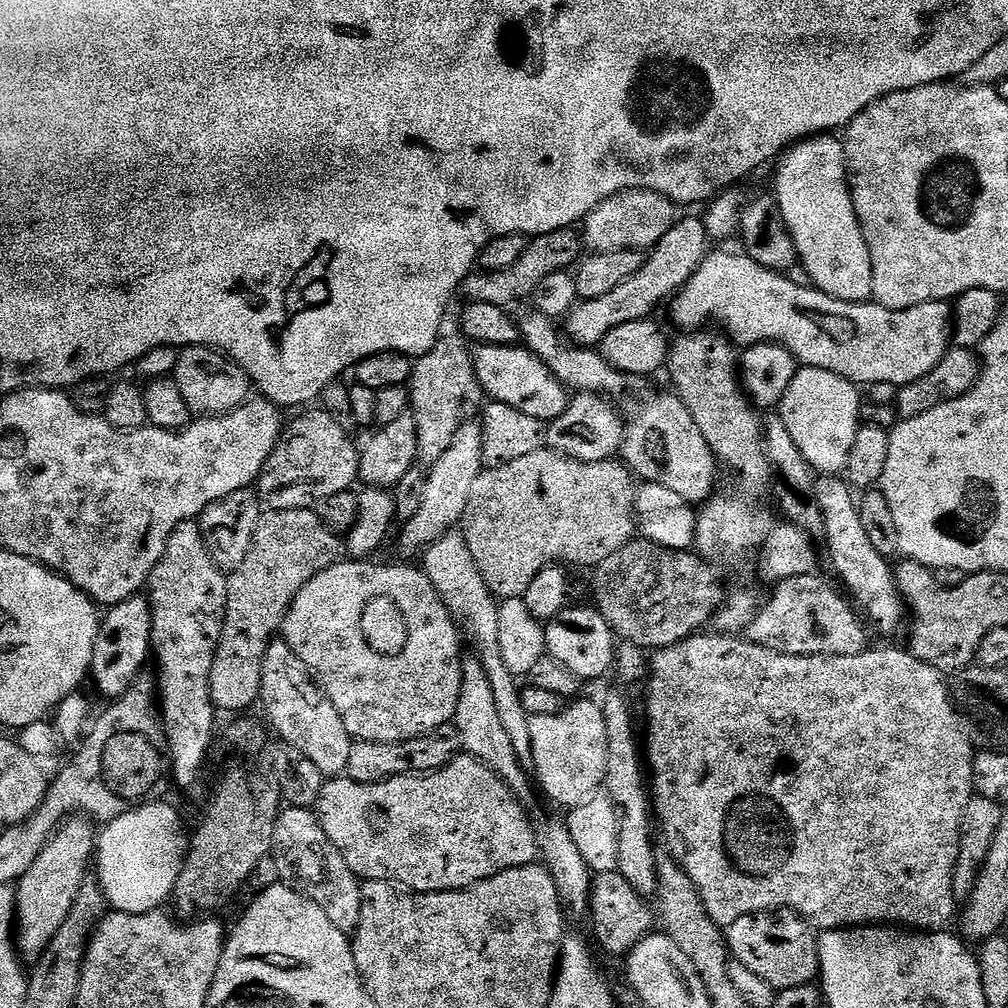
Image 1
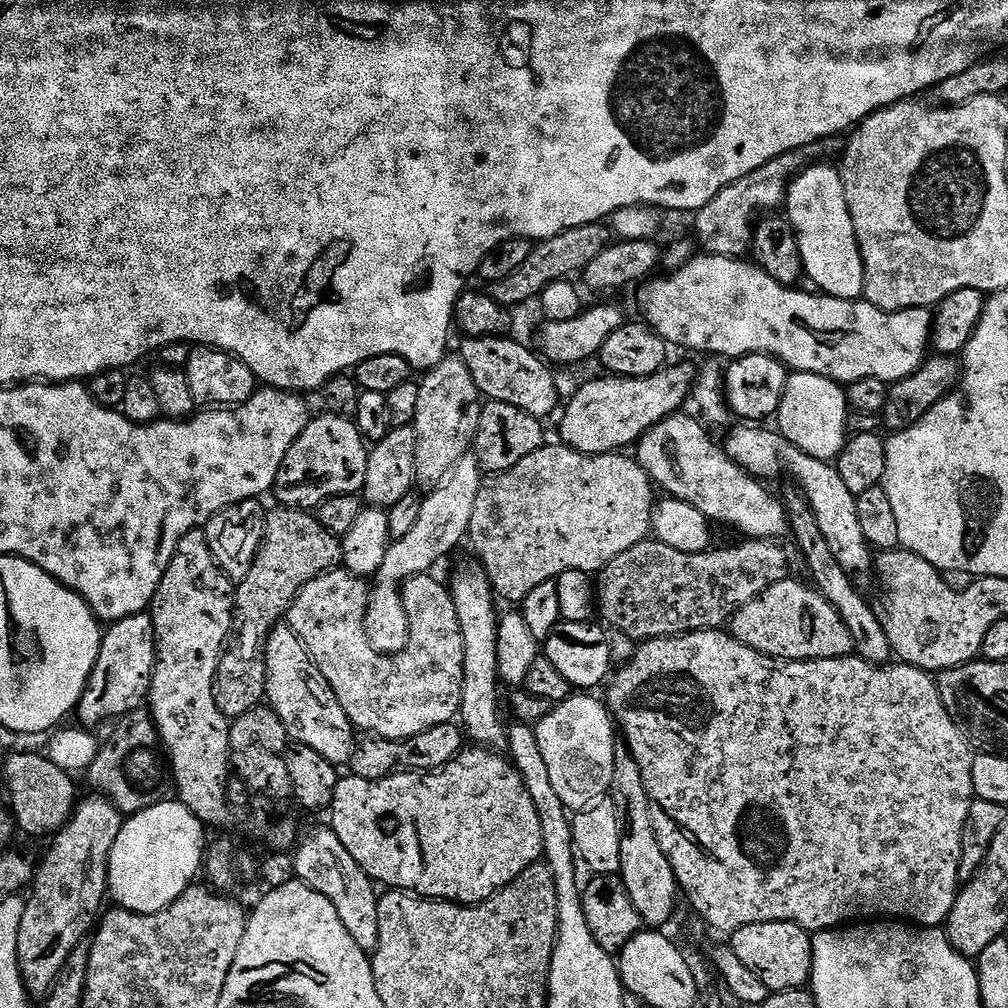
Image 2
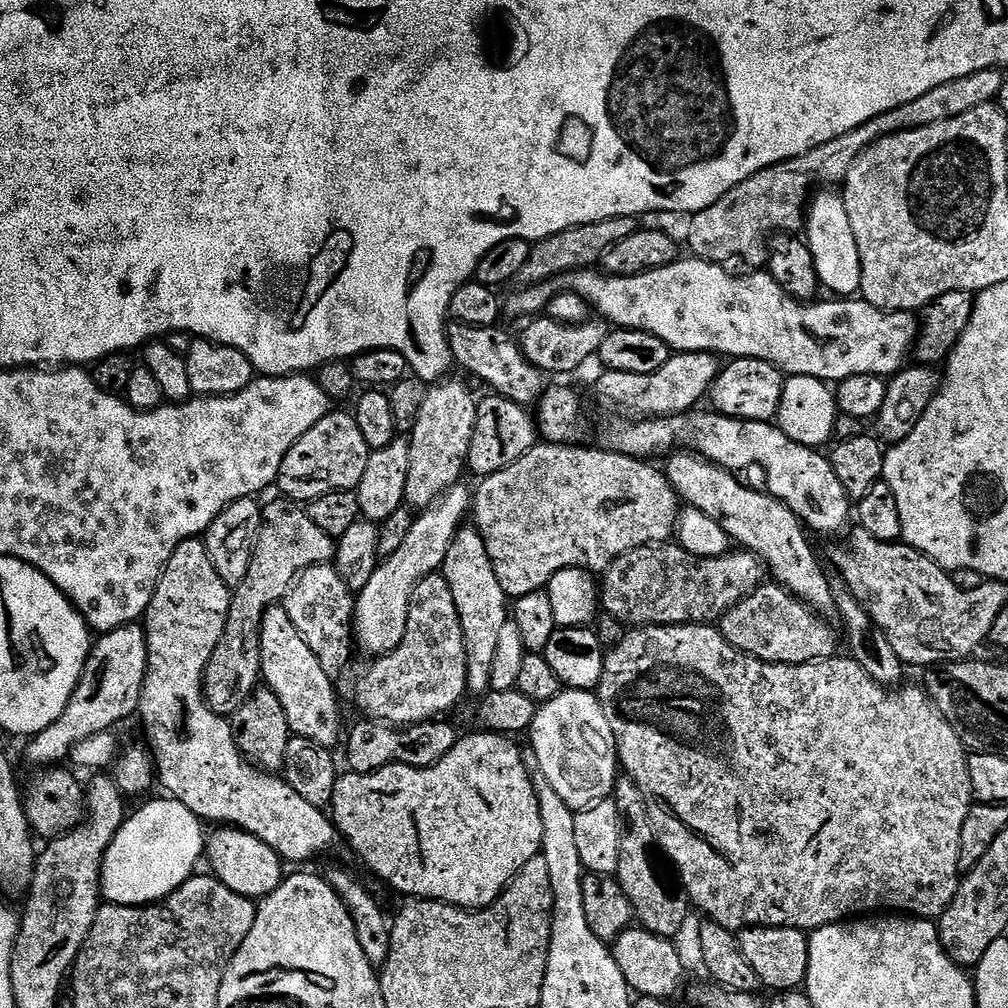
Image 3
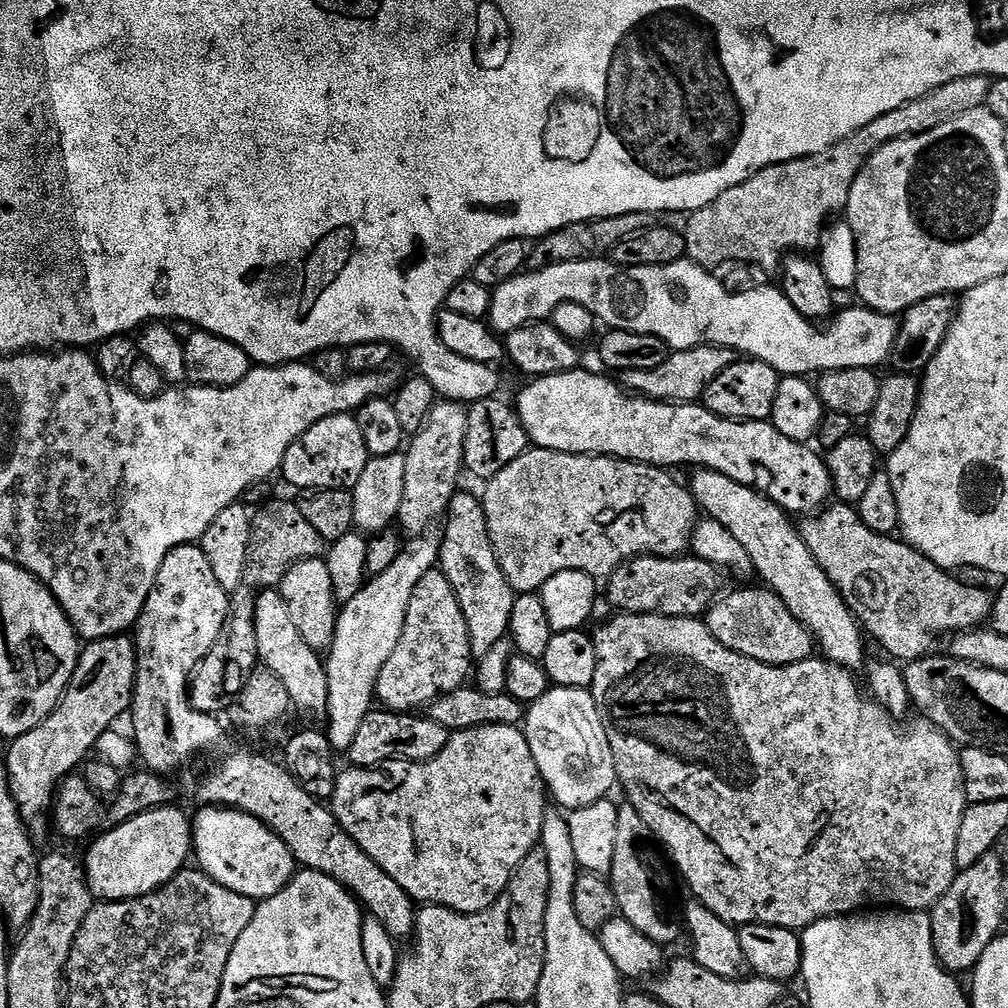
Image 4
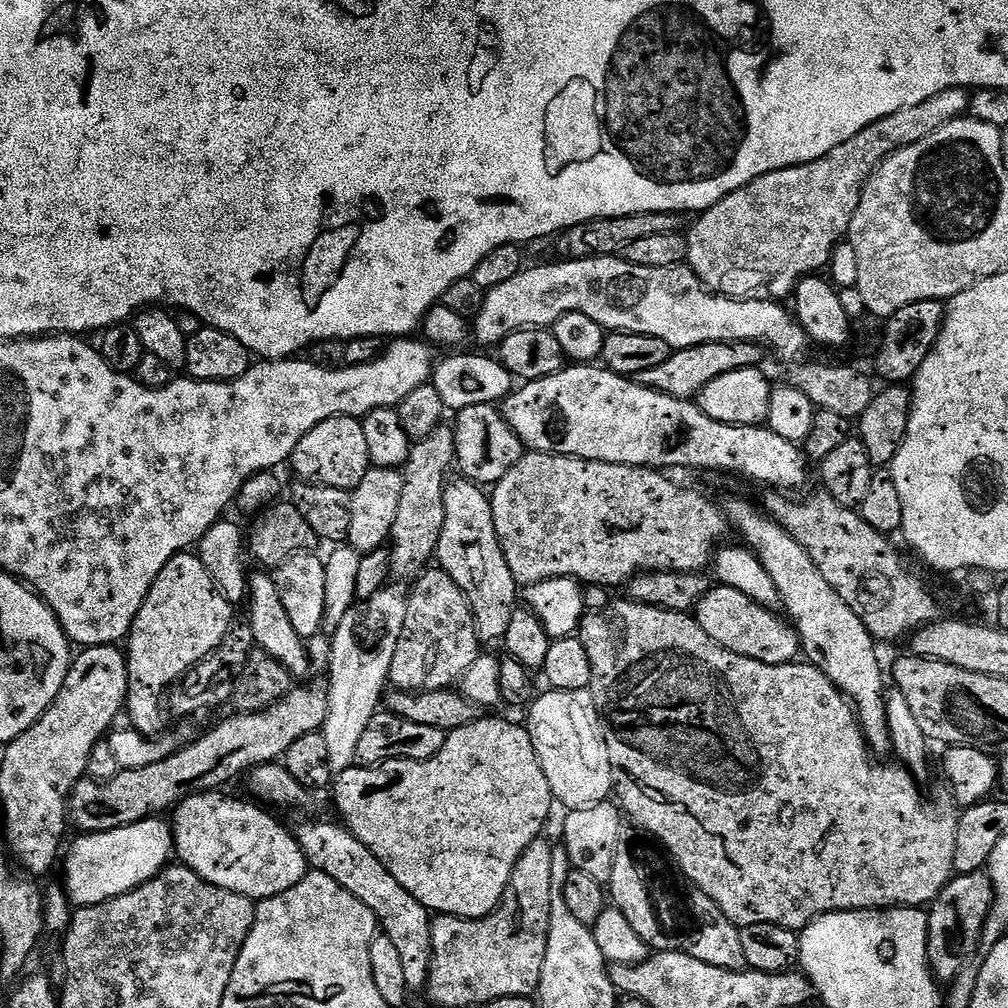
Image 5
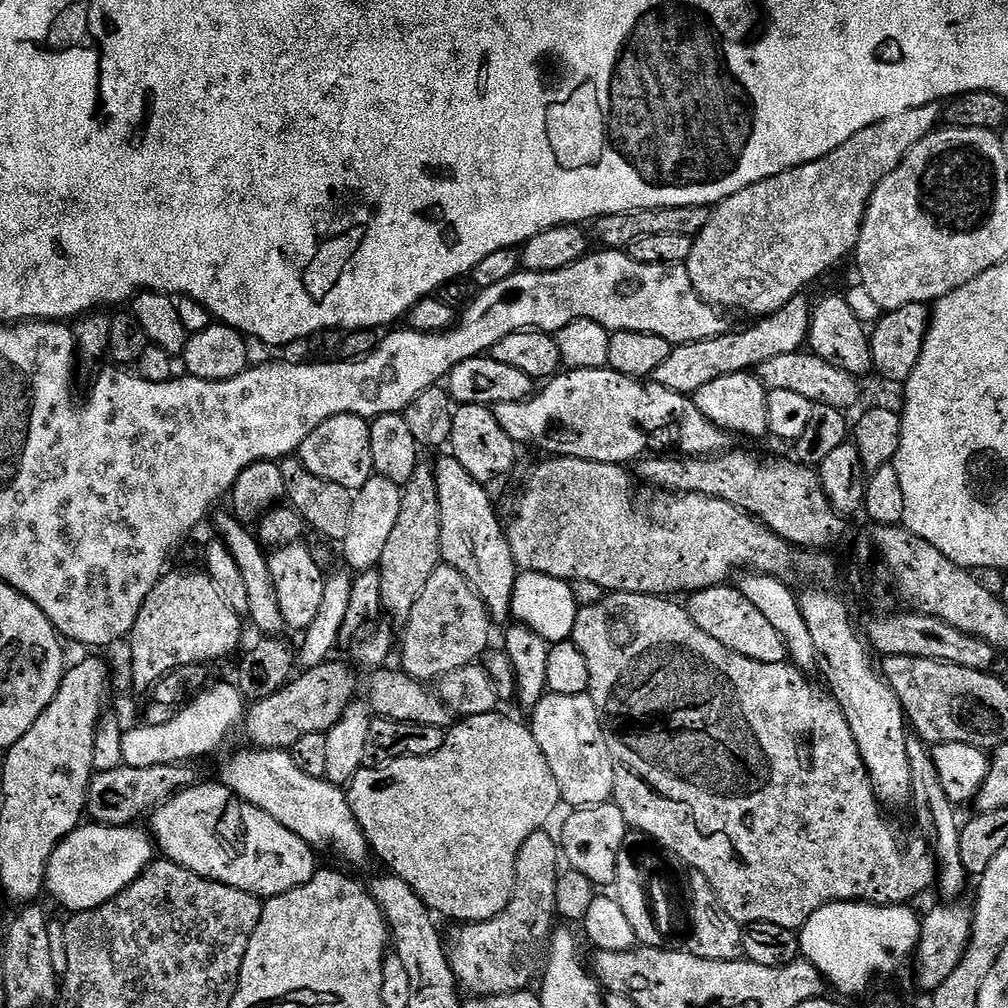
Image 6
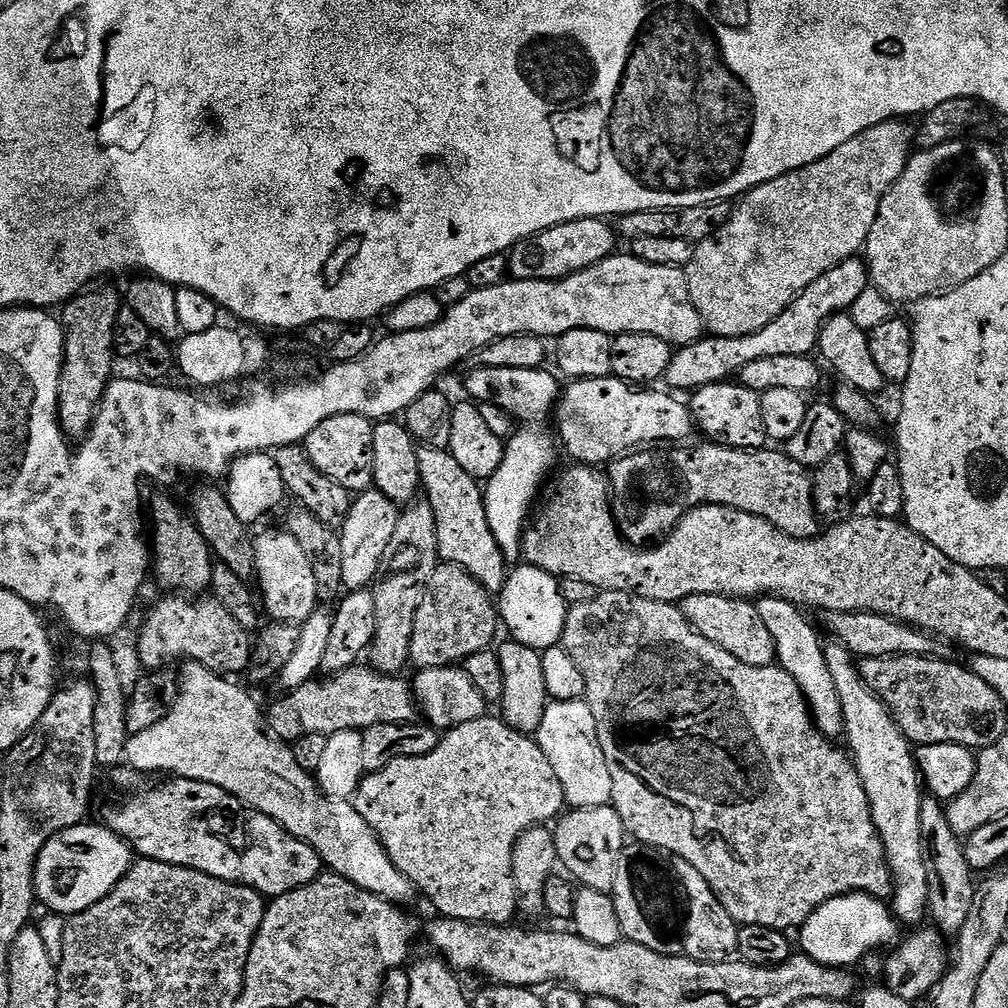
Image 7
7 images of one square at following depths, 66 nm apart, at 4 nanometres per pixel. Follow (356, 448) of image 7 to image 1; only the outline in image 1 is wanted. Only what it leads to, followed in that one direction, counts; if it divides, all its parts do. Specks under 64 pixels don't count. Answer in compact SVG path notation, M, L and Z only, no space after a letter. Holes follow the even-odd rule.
M323 410L306 417L297 426L296 433L277 447L260 477L258 492L263 503L269 509L281 512L299 508L312 510L334 494L349 491L360 476L362 456L358 448L356 452L356 444L348 436L351 436L349 429Z

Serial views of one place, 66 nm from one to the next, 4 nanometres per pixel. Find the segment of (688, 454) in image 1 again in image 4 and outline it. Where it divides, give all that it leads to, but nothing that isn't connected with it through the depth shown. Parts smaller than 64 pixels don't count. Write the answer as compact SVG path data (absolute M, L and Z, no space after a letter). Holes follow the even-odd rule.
M701 468L691 473L692 497L705 517L714 522L722 522L742 546L746 546L746 554L750 554L750 562L755 575L761 576L763 583L775 592L782 602L812 635L825 657L833 664L849 670L863 669L866 664L864 658L864 640L866 633L860 627L860 622L838 594L834 582L814 562L814 554L802 542L795 523L791 524L789 513L779 508L774 501L769 500L763 492L756 492L752 488L742 486L726 474L712 472L709 468Z

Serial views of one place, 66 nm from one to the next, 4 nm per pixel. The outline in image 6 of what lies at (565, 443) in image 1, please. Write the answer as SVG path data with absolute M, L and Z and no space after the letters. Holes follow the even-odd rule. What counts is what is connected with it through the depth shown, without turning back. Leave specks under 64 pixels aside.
M801 294L790 298L790 302L782 306L782 310L773 312L771 316L757 319L749 328L744 328L741 332L729 330L720 336L675 345L670 358L666 358L666 362L662 362L658 370L654 370L651 379L658 386L666 386L666 390L695 397L696 392L702 390L702 386L714 382L714 378L756 370L762 362L770 362L770 358L778 358L778 354L794 354L801 351L808 342L810 300L806 297L807 295Z

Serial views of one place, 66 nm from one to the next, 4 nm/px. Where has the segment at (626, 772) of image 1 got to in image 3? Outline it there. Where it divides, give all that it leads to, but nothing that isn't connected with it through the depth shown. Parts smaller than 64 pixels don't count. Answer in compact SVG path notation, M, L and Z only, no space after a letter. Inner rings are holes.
M620 778L616 781L614 799L620 819L620 857L616 880L630 900L632 914L639 927L656 936L673 938L678 934L682 920L690 913L690 904L679 879L670 871L669 861L656 843L642 790L631 778Z

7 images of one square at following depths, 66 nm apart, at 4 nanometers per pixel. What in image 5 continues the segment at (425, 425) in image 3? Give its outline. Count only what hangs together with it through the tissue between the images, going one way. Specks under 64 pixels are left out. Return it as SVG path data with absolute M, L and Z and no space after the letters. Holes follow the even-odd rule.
M442 426L434 430L434 434L425 440L415 441L410 450L410 458L403 466L404 485L402 498L398 501L398 515L394 517L394 526L390 537L390 555L392 558L392 571L398 577L421 575L433 563L436 547L442 538L442 522L446 522L446 486L454 472L456 464L456 433L451 427Z

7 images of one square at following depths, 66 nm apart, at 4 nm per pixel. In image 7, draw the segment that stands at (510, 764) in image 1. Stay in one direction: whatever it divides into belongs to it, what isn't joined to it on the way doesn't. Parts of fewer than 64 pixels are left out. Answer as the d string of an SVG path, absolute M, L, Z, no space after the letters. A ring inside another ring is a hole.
M421 447L418 466L422 492L434 510L434 522L438 526L439 559L445 564L462 566L462 570L466 570L487 592L500 594L507 582L510 564L504 559L494 530L490 528L481 481L466 474L466 470L454 462L452 453L443 448Z

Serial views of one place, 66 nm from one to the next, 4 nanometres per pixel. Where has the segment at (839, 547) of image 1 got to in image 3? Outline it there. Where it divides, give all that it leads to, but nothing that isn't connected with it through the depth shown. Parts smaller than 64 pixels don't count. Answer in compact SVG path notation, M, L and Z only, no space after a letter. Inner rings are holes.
M715 410L700 411L682 416L621 419L621 424L609 426L603 447L637 458L663 457L676 449L694 450L697 456L726 469L749 488L781 500L813 533L832 536L849 527L848 495L842 490L842 482L838 482L838 474L834 474L831 459L823 451L794 442L779 426L766 420L739 420L721 416Z

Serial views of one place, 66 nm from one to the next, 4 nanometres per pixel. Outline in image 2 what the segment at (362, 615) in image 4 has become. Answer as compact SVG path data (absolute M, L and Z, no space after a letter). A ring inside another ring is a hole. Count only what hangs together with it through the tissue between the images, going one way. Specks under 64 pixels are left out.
M469 454L463 456L450 470L450 474L441 482L431 489L432 492L426 495L420 502L420 513L418 522L406 534L406 538L401 540L392 540L386 550L386 558L382 558L382 566L374 577L374 583L371 585L368 594L368 609L364 625L366 626L366 638L368 645L375 652L384 652L385 650L403 650L408 646L410 638L410 626L408 625L408 615L404 605L404 594L402 585L404 581L409 580L411 576L423 576L433 571L432 567L439 562L443 556L448 556L460 543L465 543L470 526L470 517L474 514L474 498L478 498L478 490L482 483L482 469L479 462L476 461L475 455Z

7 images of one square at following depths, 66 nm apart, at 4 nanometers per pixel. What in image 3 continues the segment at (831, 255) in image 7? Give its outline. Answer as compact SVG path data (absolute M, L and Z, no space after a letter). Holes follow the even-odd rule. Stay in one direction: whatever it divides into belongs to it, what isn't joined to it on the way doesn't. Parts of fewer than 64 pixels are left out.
M987 68L966 78L946 82L922 94L922 98L868 120L853 132L842 134L810 150L805 156L774 164L771 168L754 174L746 182L734 186L722 198L718 198L714 206L706 206L706 210L695 213L689 219L692 220L688 224L691 255L710 260L713 264L727 265L728 260L745 260L748 264L756 264L752 266L763 265L770 248L770 237L773 234L799 233L806 224L810 193L821 186L843 185L850 166L854 166L856 159L873 142L881 140L884 136L892 136L895 132L905 132L908 128L921 128L950 118L958 118L978 106L993 103L998 90L1002 90L1004 79L1006 76L1001 69Z

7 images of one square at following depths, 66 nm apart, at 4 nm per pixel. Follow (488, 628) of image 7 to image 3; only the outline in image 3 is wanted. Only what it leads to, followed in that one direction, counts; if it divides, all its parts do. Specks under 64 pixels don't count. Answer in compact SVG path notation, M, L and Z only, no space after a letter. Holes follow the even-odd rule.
M442 574L428 576L418 586L410 602L410 614L406 622L406 634L394 651L371 661L372 665L356 680L356 704L365 717L393 726L407 726L435 721L443 717L468 692L466 674L466 646L462 638L462 626L458 618L458 606L454 606L454 594Z

